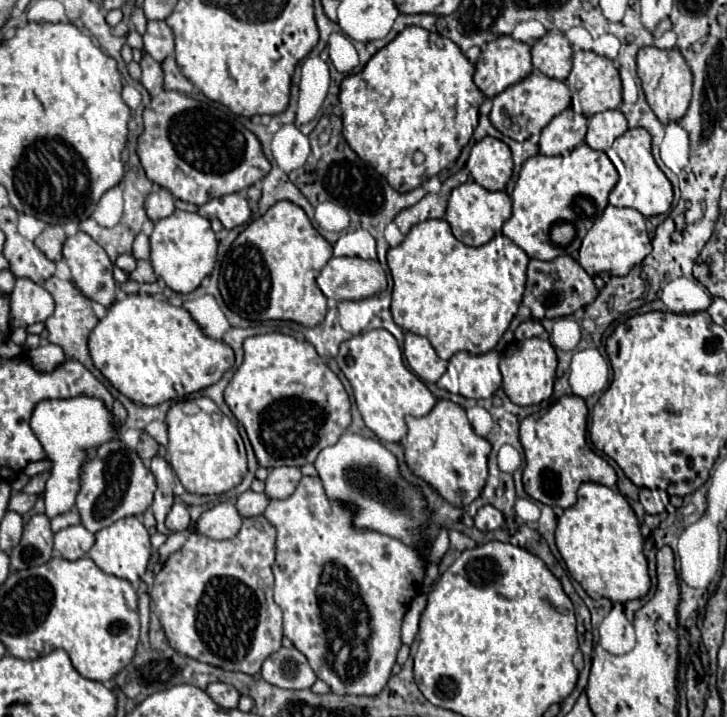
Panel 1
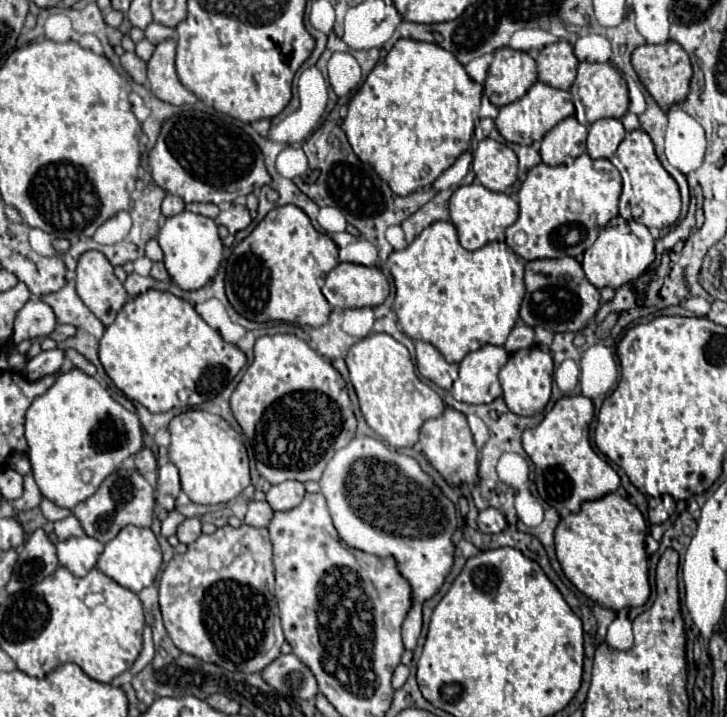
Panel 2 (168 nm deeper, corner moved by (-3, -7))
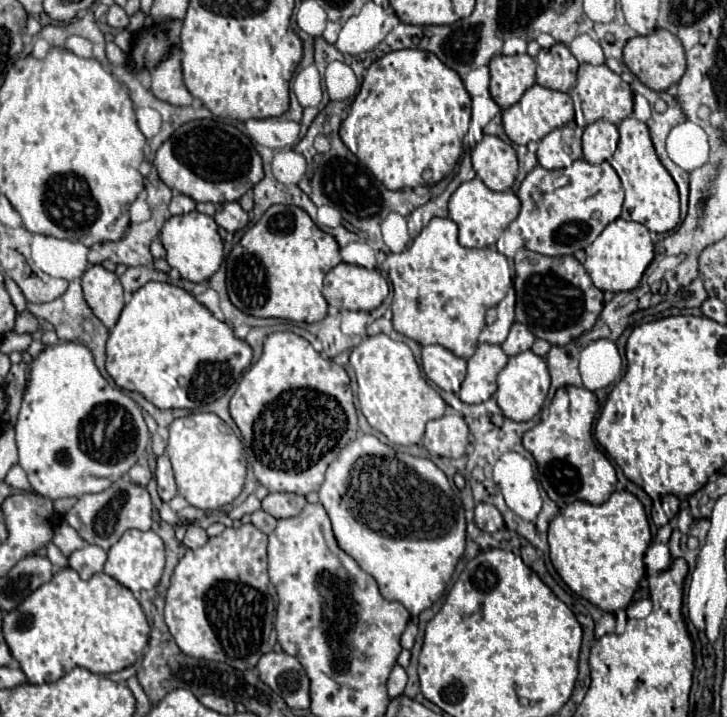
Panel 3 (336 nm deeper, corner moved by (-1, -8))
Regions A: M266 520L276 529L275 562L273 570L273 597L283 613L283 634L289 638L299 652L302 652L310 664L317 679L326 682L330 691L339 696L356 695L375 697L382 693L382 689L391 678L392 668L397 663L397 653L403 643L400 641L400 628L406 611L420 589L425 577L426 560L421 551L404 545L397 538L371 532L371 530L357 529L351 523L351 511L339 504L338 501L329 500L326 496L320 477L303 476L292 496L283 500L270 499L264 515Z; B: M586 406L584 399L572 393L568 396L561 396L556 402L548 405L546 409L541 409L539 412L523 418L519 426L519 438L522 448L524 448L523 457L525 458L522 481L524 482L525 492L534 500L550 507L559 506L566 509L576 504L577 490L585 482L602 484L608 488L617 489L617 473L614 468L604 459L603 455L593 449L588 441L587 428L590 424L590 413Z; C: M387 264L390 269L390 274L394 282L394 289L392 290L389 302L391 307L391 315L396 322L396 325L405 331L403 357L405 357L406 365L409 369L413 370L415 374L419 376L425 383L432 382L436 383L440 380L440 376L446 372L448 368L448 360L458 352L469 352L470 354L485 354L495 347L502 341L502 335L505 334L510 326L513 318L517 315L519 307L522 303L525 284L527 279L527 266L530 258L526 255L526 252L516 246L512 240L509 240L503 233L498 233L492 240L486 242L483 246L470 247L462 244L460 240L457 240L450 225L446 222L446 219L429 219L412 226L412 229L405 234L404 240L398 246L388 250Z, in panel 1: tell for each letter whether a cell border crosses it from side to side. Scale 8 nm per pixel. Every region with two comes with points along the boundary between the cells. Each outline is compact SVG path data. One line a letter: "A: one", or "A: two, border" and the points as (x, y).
A: one
B: one
C: two, border (405, 331), (412, 331), (423, 335), (429, 341), (434, 351), (447, 361)

